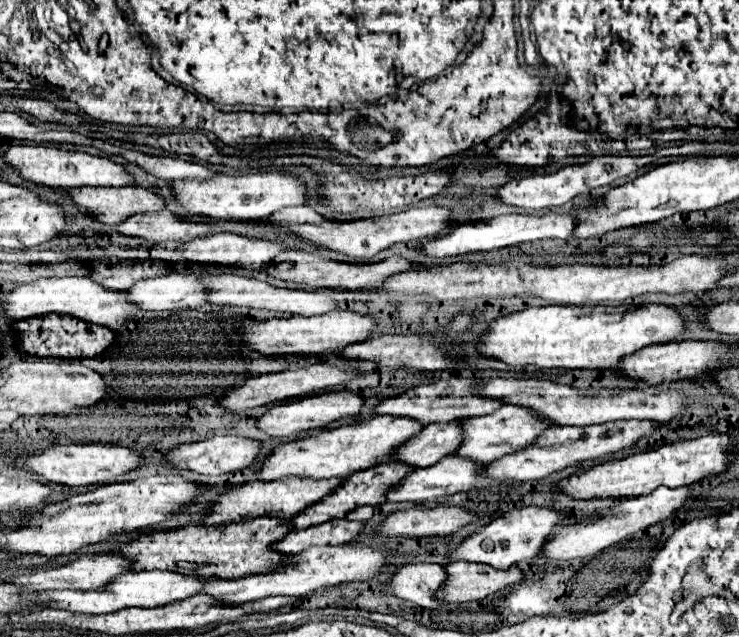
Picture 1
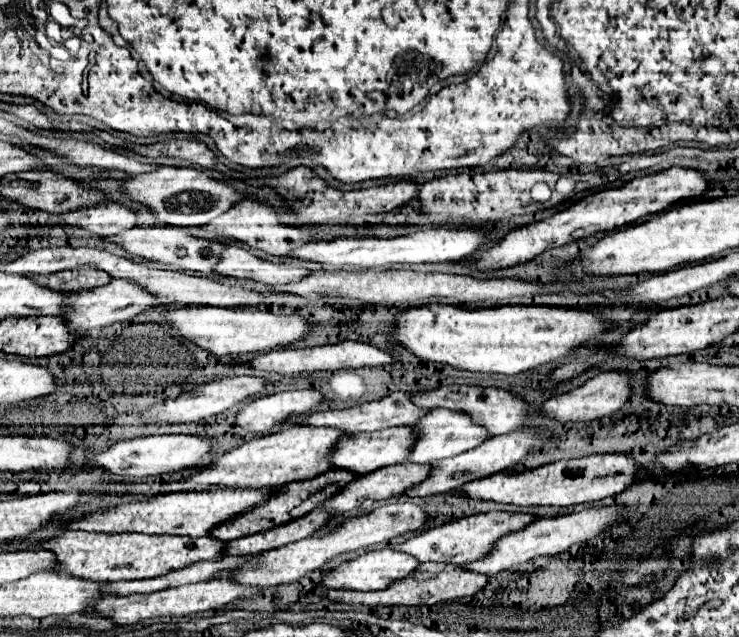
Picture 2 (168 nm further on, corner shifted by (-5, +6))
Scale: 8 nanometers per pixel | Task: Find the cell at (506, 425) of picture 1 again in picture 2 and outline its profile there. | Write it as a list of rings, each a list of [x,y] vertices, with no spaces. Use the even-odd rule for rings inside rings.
[[[443,408],[427,412],[419,422],[413,422],[409,428],[415,430],[417,440],[415,440],[415,446],[411,448],[411,458],[407,458],[407,462],[415,462],[415,464],[427,464],[427,462],[435,462],[441,458],[457,456],[491,438],[489,432],[483,426],[473,424],[473,420],[467,414],[443,410]]]

